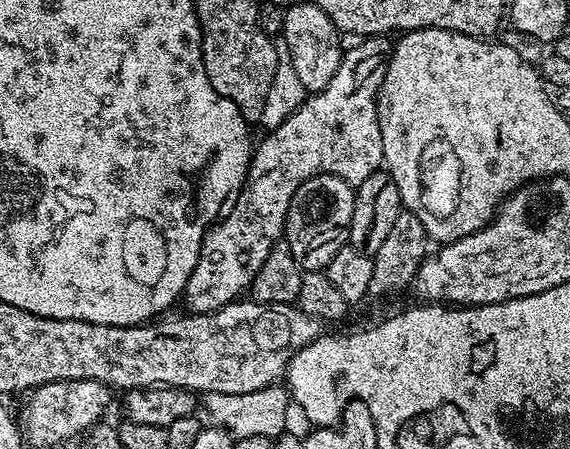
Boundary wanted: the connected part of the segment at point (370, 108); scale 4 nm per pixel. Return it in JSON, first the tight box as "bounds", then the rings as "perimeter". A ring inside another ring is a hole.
{"bounds":[181,36,393,314],"perimeter":[[[367,36],[356,41],[359,43],[344,53],[333,80],[329,80],[325,89],[307,96],[283,124],[263,134],[263,143],[254,147],[242,190],[234,195],[233,205],[226,211],[222,221],[212,226],[203,237],[199,259],[181,295],[182,301],[187,301],[186,309],[190,313],[211,314],[236,301],[242,295],[239,293],[242,290],[244,293],[250,287],[261,264],[265,264],[269,252],[277,245],[277,240],[284,237],[283,223],[290,198],[303,181],[318,174],[336,174],[351,187],[356,187],[361,184],[361,180],[366,180],[372,172],[384,165],[377,95],[387,71],[385,59],[393,49],[392,43],[387,41],[383,36]]]}

